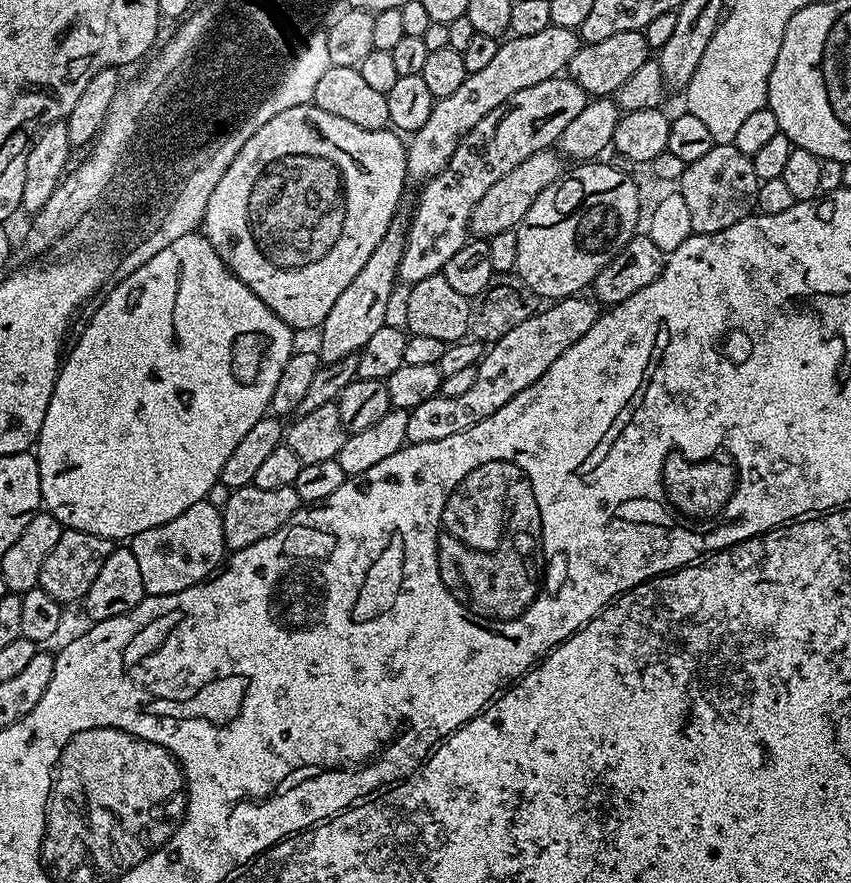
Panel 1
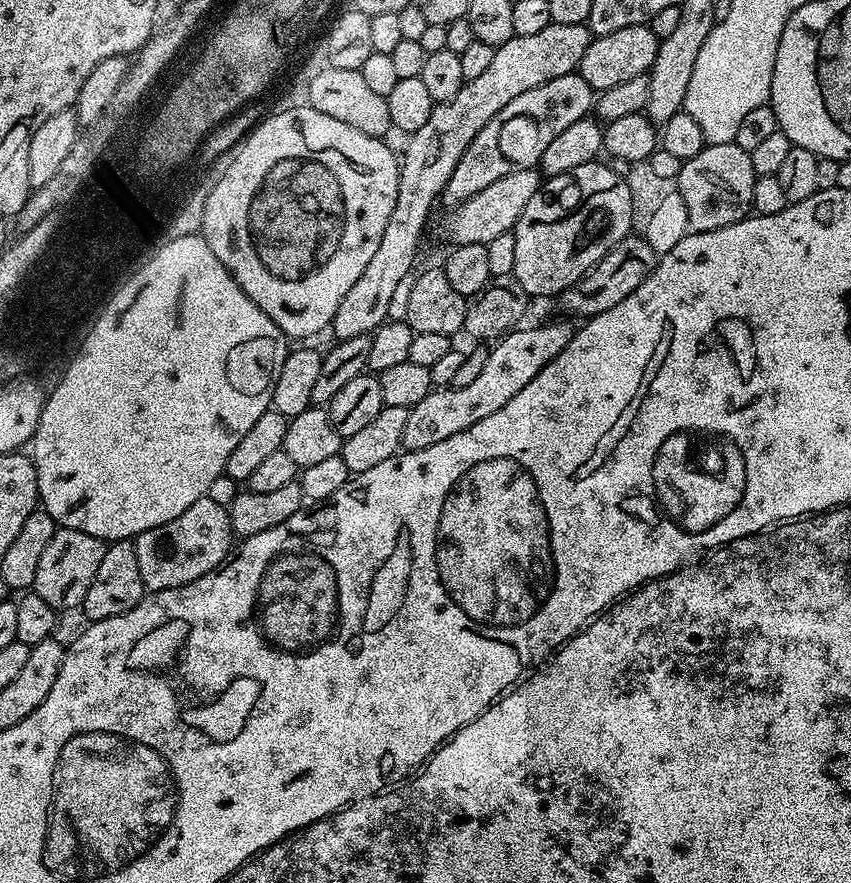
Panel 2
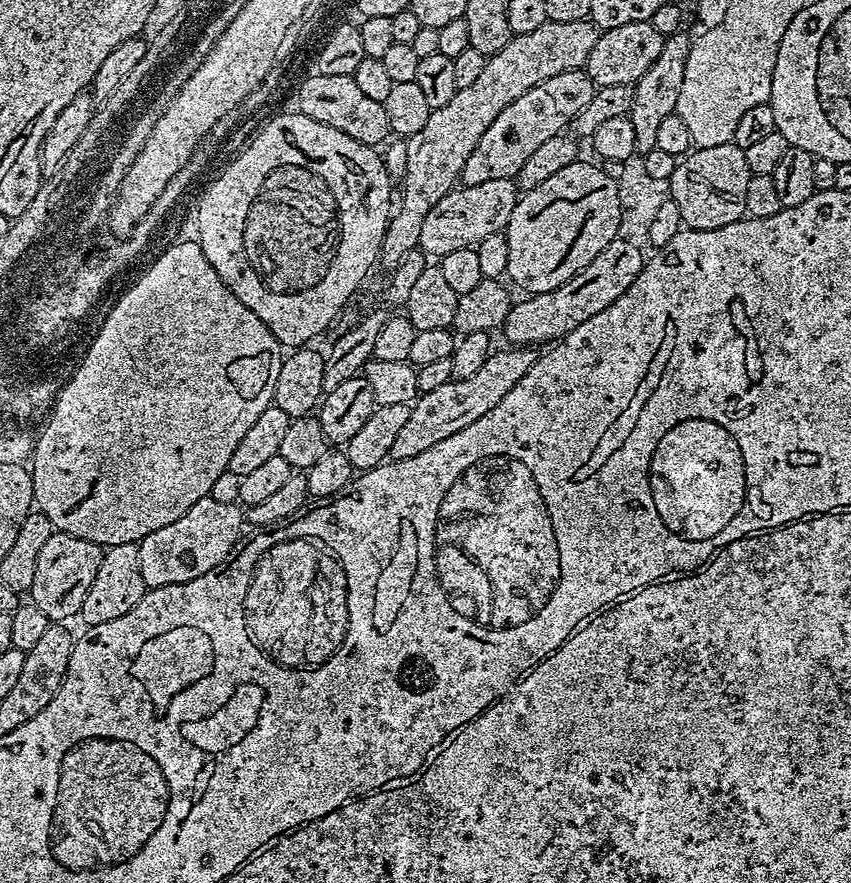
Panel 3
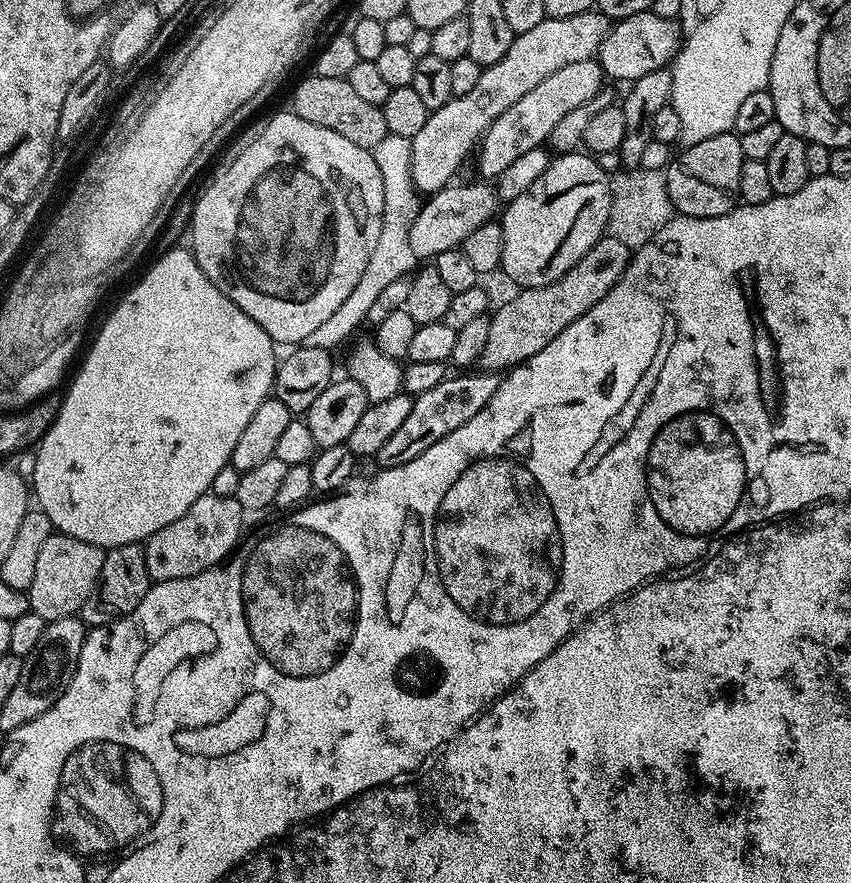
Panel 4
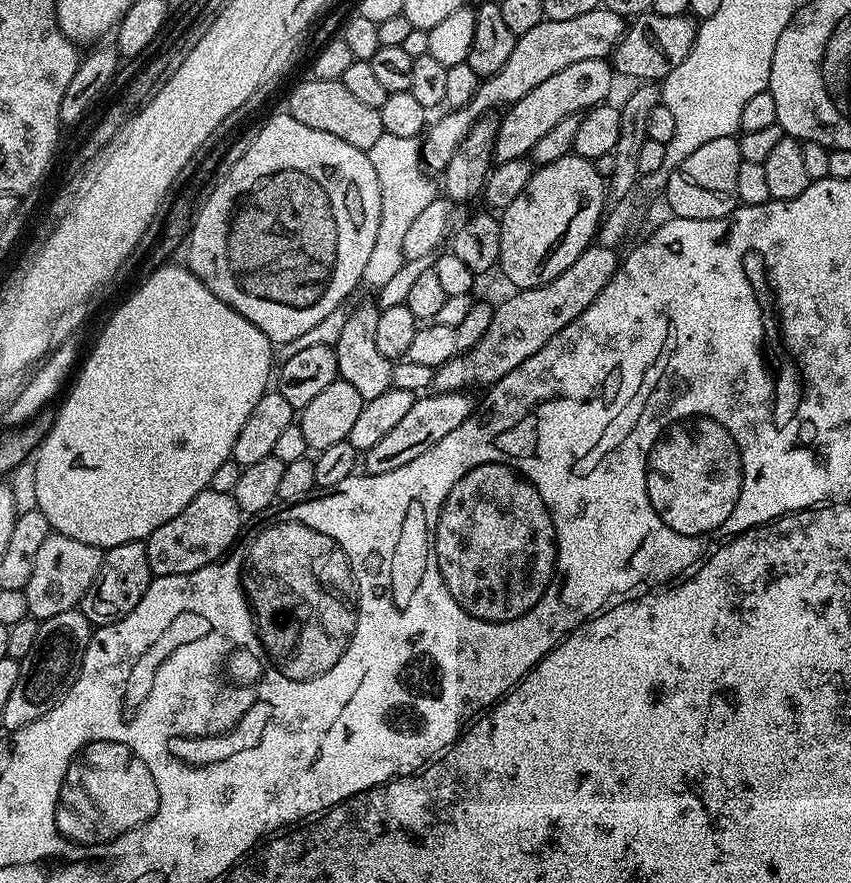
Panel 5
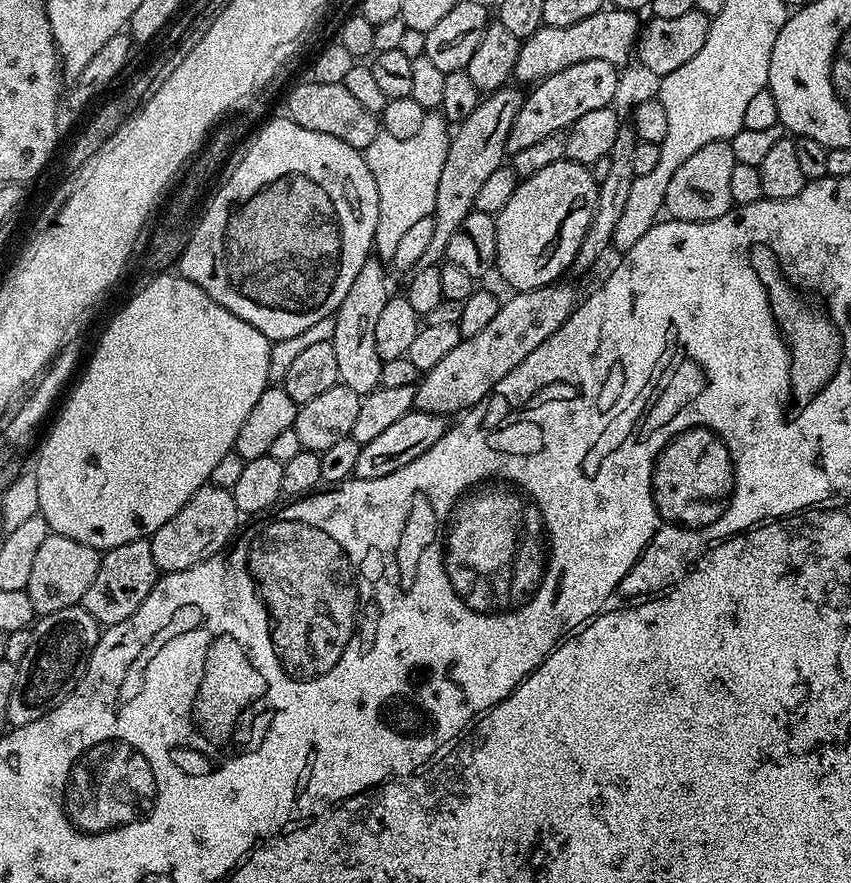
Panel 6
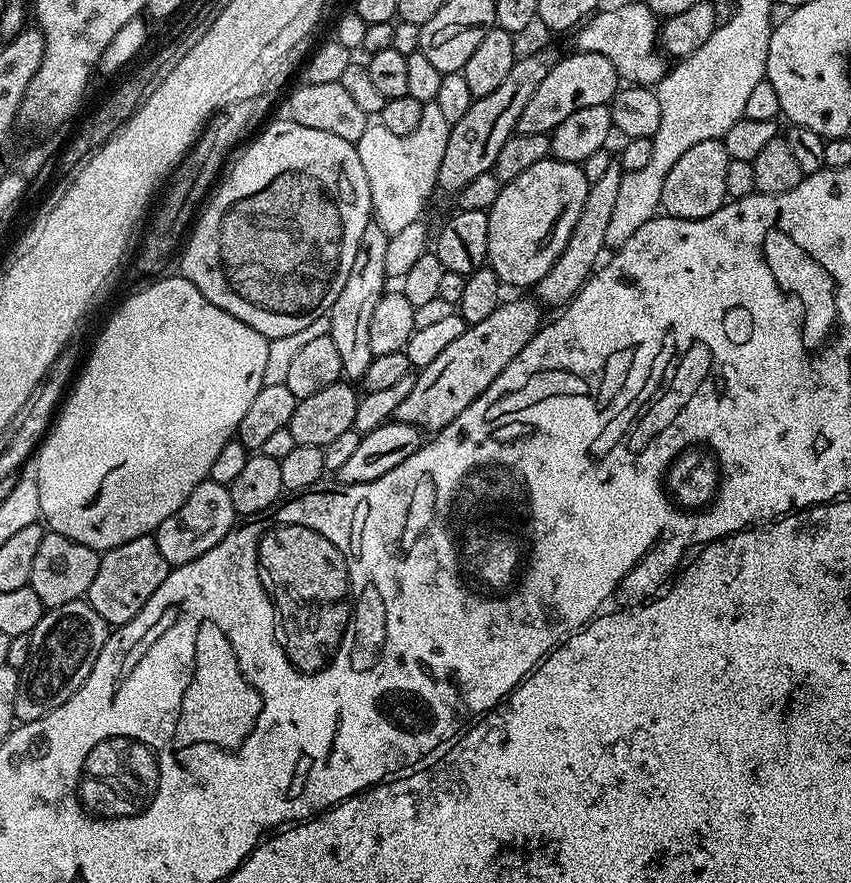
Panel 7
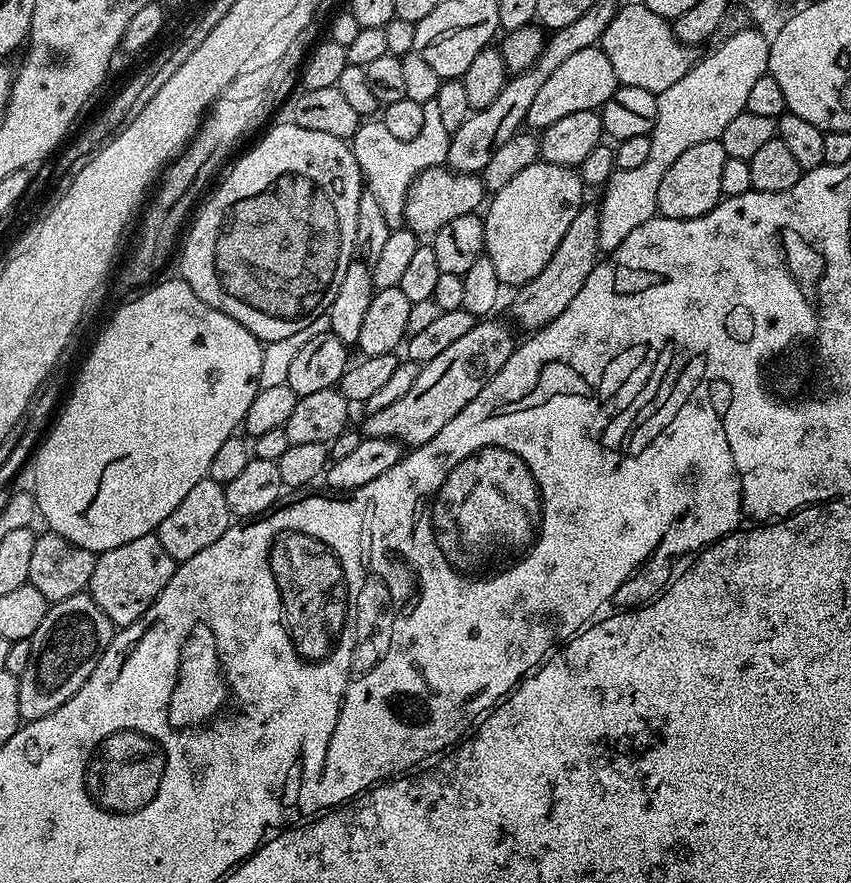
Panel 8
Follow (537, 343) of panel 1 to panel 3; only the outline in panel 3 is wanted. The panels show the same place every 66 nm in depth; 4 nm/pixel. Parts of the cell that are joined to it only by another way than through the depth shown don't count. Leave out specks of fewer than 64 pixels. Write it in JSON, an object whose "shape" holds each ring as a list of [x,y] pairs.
{"shape":[[[504,346],[501,352],[493,351],[486,358],[482,370],[477,370],[471,378],[465,380],[450,379],[438,390],[423,393],[410,407],[410,418],[406,418],[402,430],[396,435],[394,446],[390,446],[390,457],[394,460],[414,458],[414,454],[422,454],[422,450],[430,450],[434,442],[442,442],[442,438],[450,438],[450,434],[458,434],[470,422],[478,422],[482,414],[490,414],[518,382],[522,382],[522,374],[530,370],[536,361],[537,353],[528,346]]]}

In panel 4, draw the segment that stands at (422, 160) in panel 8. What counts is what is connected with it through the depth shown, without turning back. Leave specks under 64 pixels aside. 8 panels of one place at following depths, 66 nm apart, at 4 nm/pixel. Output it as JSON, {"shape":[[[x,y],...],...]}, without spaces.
{"shape":[[[389,133],[372,150],[375,165],[382,174],[383,182],[383,222],[379,231],[378,243],[374,246],[376,272],[384,276],[384,284],[389,285],[413,273],[419,260],[410,248],[409,230],[414,218],[420,211],[420,198],[412,184],[411,158],[412,145],[409,137]]]}

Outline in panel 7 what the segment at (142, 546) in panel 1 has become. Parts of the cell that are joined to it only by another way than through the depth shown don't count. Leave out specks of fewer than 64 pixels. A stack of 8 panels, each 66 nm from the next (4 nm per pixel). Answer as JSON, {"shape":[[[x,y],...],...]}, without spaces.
{"shape":[[[207,479],[194,486],[194,490],[190,490],[190,498],[186,498],[186,502],[182,502],[182,506],[178,506],[178,510],[174,510],[174,514],[170,514],[170,518],[166,518],[166,522],[156,528],[154,539],[159,553],[162,558],[166,558],[168,565],[194,562],[194,558],[218,546],[218,542],[226,538],[237,520],[234,502],[230,502],[228,485]]]}

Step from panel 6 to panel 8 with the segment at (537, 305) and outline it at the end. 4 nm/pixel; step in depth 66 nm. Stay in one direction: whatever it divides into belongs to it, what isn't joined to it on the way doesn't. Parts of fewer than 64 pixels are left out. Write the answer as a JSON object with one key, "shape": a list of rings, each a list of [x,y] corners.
{"shape":[[[484,318],[473,326],[470,334],[458,338],[448,349],[442,350],[438,358],[421,367],[418,378],[414,378],[414,386],[398,402],[386,406],[383,410],[368,412],[365,415],[362,432],[365,437],[398,440],[401,445],[415,446],[430,442],[450,418],[454,418],[465,406],[483,390],[506,366],[510,354],[516,348],[517,341],[512,340],[512,332],[503,328],[496,318]]]}

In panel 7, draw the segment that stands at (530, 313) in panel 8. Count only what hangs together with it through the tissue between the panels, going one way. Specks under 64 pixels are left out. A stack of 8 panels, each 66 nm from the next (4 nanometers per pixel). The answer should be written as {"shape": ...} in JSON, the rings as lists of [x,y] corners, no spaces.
{"shape":[[[613,162],[605,171],[598,182],[588,185],[586,194],[586,206],[582,206],[582,218],[578,218],[578,226],[574,226],[574,234],[570,234],[570,242],[566,244],[566,250],[550,266],[546,278],[542,278],[534,286],[534,296],[541,305],[563,309],[582,290],[582,286],[601,263],[600,255],[606,252],[606,226],[610,226],[610,217],[614,215],[614,202],[618,202],[618,186],[622,186],[624,169],[619,163]]]}

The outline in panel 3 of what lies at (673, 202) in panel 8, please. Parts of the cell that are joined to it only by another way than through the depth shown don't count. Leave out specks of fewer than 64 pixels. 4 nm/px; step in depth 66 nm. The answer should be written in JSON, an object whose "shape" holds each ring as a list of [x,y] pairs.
{"shape":[[[735,142],[722,146],[706,146],[689,151],[677,163],[672,177],[667,180],[670,200],[676,203],[683,222],[690,228],[725,228],[745,215],[746,186],[752,177],[746,166],[746,154]]]}

